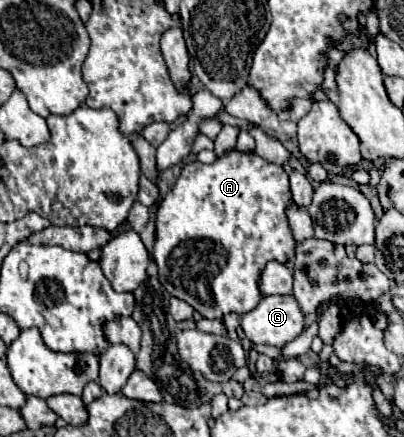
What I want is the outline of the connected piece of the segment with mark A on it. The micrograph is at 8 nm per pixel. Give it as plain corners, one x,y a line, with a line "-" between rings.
228,151
226,155
218,157
216,163
204,165
200,161
188,163
182,169
182,175
178,179
178,183
174,185
174,189
162,199
162,203
158,205
158,213
156,213
156,243
154,243
154,261
158,265
158,279
160,283
166,287
166,291
186,303
190,303
196,311
200,311
204,317
208,319
224,319
224,313
236,311
238,315
254,309
262,295
258,291
258,271
262,271
262,267
270,261
270,259
278,259
280,263
286,263
292,255
294,255
294,237
292,231
288,227
288,217
286,217
286,205
292,201
290,195
290,185
288,185
288,175
284,173
284,169
280,165
274,165
266,159
262,159
256,153
244,153
244,151

